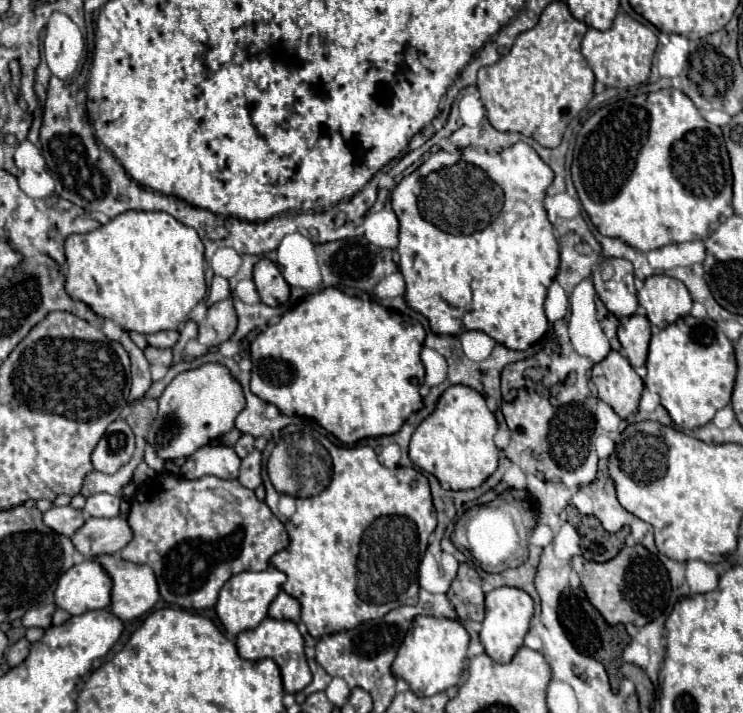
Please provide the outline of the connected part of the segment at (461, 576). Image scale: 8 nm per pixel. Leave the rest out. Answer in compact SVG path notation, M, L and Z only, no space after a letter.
M460 564L458 574L448 590L448 600L456 608L460 620L478 620L484 618L484 592L482 578L468 564Z

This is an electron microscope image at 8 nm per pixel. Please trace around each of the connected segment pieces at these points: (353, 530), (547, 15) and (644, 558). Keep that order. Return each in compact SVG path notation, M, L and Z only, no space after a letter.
M322 438L322 444L326 446L326 450L332 456L332 464L334 464L334 468L332 468L332 482L330 482L330 486L322 494L312 496L312 498L304 498L304 500L296 500L296 512L294 512L292 518L282 518L282 514L278 510L280 494L274 490L270 480L264 478L266 504L270 506L270 510L276 516L280 516L280 520L284 522L284 528L286 528L286 532L290 536L290 544L284 550L276 552L270 558L270 564L276 566L278 570L282 570L288 576L288 582L284 584L284 590L292 598L296 598L300 602L300 608L302 608L302 618L300 620L306 624L310 636L314 636L314 638L320 638L320 636L330 634L330 632L350 630L350 628L358 626L360 622L382 618L392 608L398 608L398 606L404 606L404 604L416 604L418 602L418 564L420 564L420 560L422 560L422 556L426 552L428 536L436 528L436 512L434 512L434 506L432 506L432 500L430 500L430 486L428 486L428 480L426 480L426 476L422 472L418 472L414 468L392 468L392 470L386 468L386 466L382 466L376 460L376 452L370 446L336 446L328 438Z
M552 2L544 8L540 22L516 38L506 56L478 72L478 92L496 130L532 136L546 148L562 142L568 122L594 94L594 72L580 52L586 30L588 26L570 14L566 2Z
M624 546L616 558L596 564L584 558L574 558L574 570L578 572L582 586L590 604L604 616L608 624L628 624L644 626L654 618L662 616L670 598L670 580L662 562L648 552L644 546Z

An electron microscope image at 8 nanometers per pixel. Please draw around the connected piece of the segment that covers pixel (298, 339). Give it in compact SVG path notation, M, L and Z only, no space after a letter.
M324 288L306 294L304 300L284 312L276 324L260 332L250 344L250 388L258 398L274 404L286 416L314 418L344 444L394 434L412 412L422 408L418 388L424 382L424 364L420 360L424 336L422 324L414 318L372 300L348 296L338 288Z

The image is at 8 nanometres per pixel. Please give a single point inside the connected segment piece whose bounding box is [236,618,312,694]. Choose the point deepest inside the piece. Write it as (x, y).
(280, 640)

